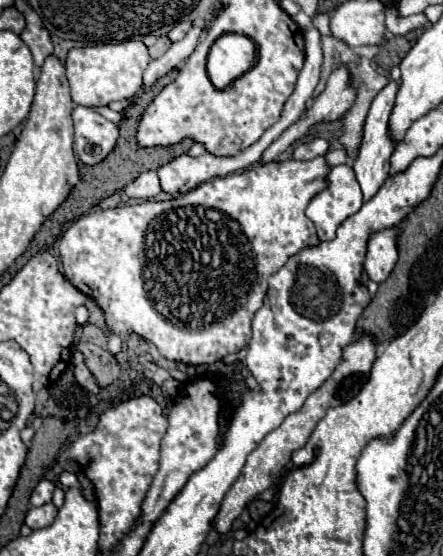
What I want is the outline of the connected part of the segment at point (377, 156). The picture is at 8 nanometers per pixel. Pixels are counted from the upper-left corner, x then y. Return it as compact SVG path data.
M390 81L378 95L376 99L372 101L372 107L368 111L368 117L366 117L366 127L364 127L364 141L362 141L362 147L360 147L360 155L358 159L354 161L354 173L356 173L356 179L362 187L362 193L364 193L364 201L370 201L376 191L384 185L384 181L388 179L388 159L392 157L392 151L396 149L396 143L390 135L388 135L388 115L392 113L392 103L396 103L396 91L400 89L400 85L396 81Z

